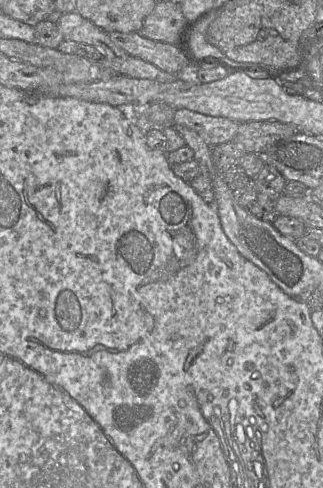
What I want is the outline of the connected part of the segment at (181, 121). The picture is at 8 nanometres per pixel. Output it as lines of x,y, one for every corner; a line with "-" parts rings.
175,109
174,123
195,131
210,147
234,141
240,123
225,117
204,115
189,109

